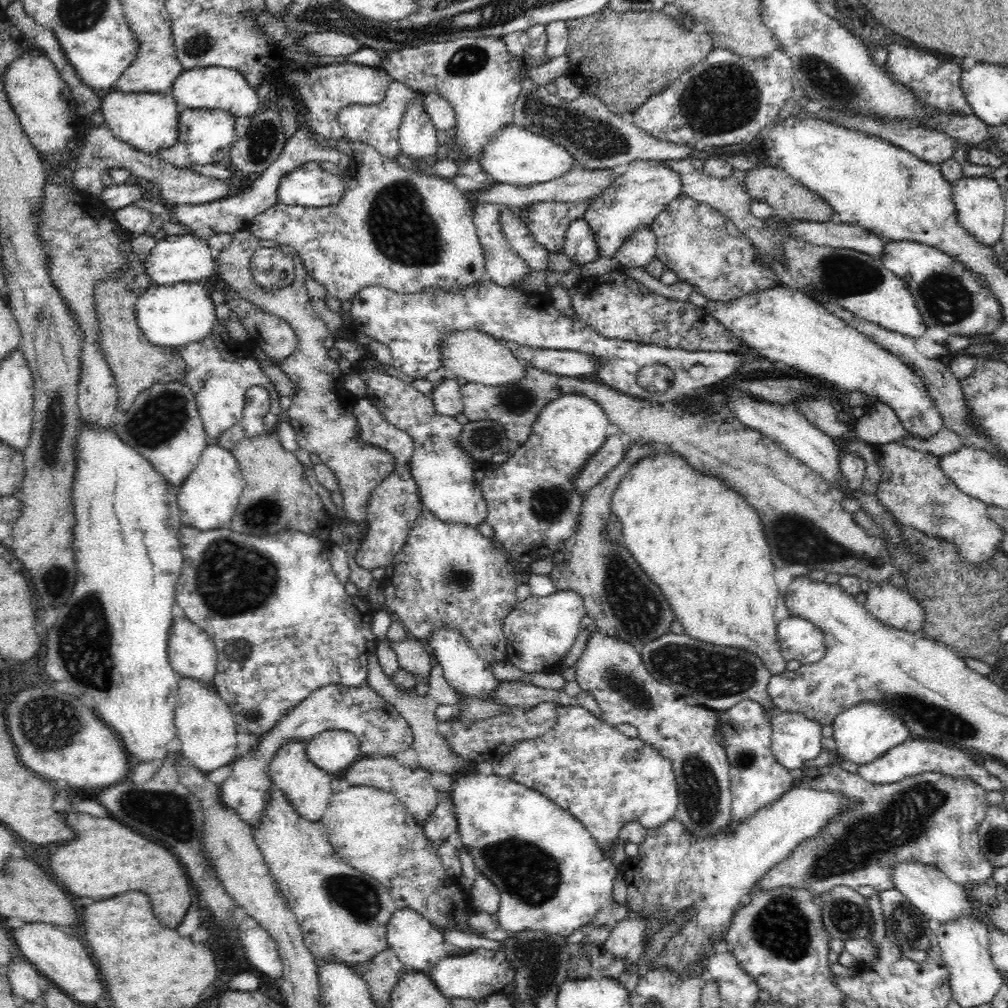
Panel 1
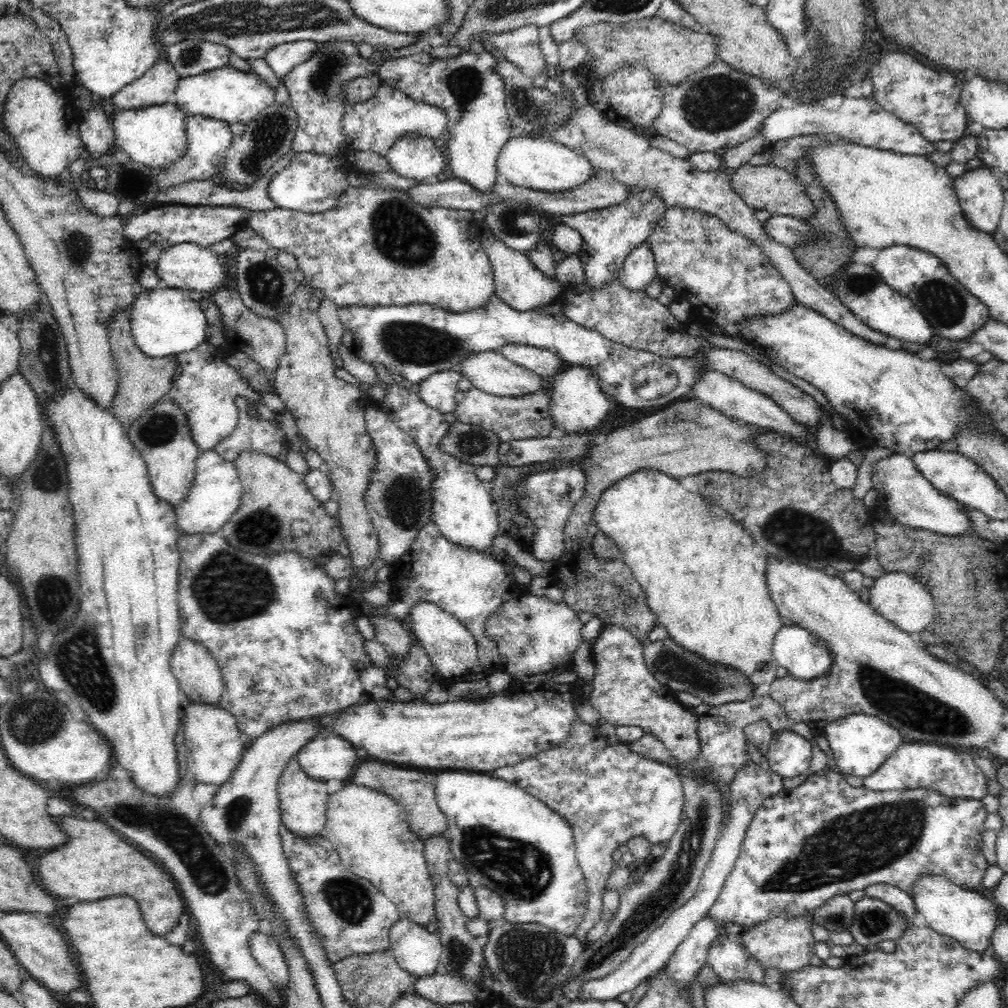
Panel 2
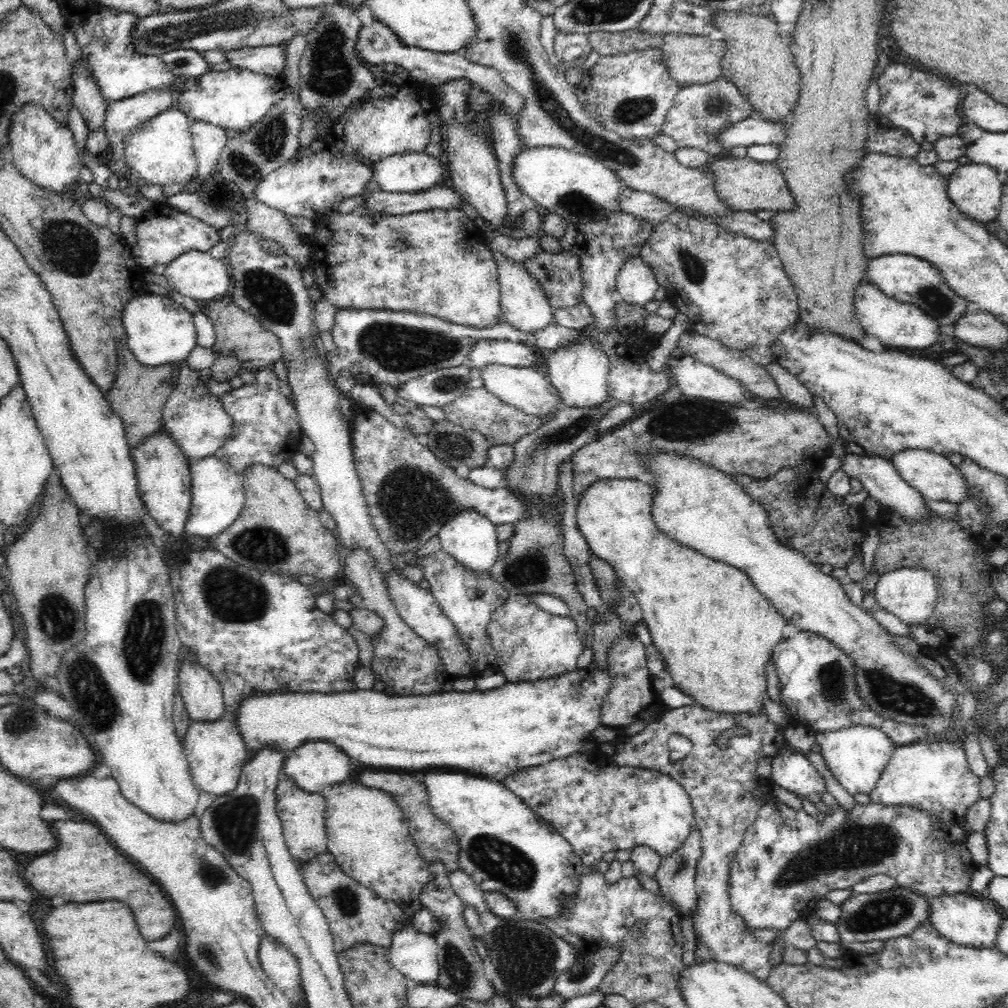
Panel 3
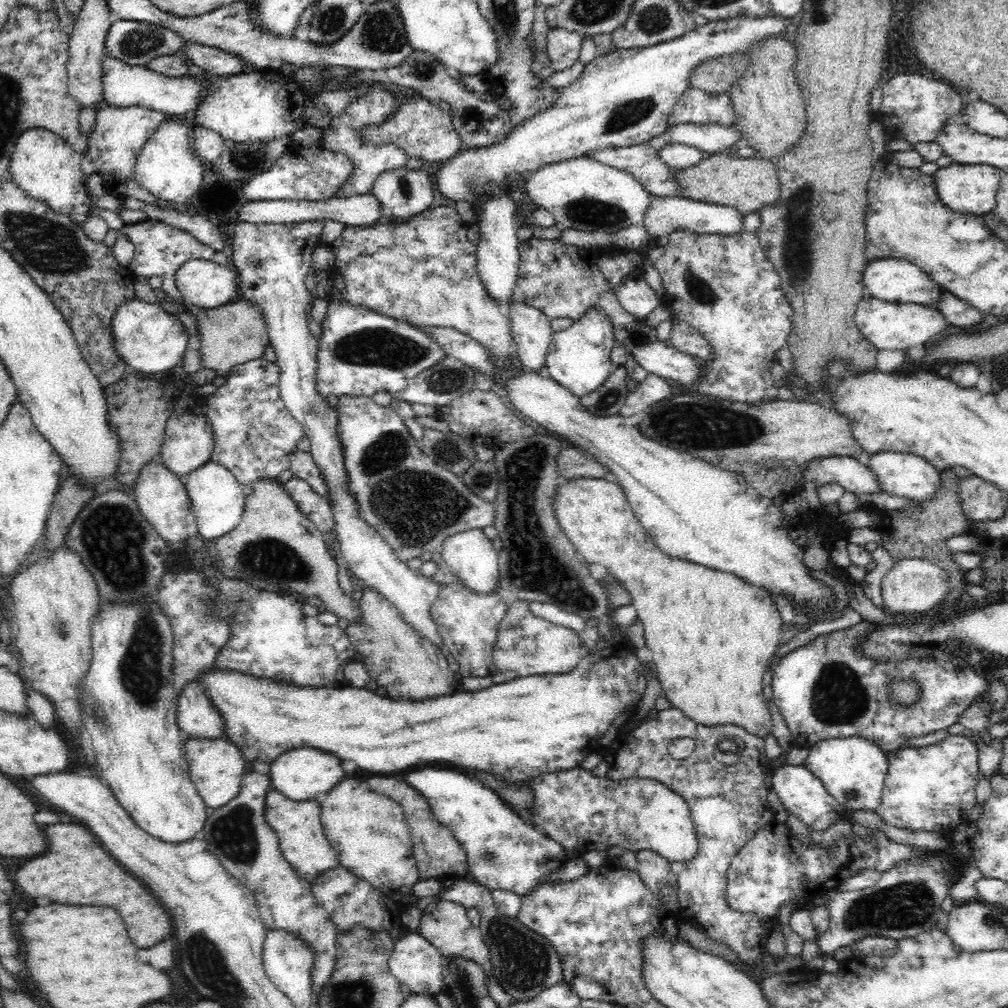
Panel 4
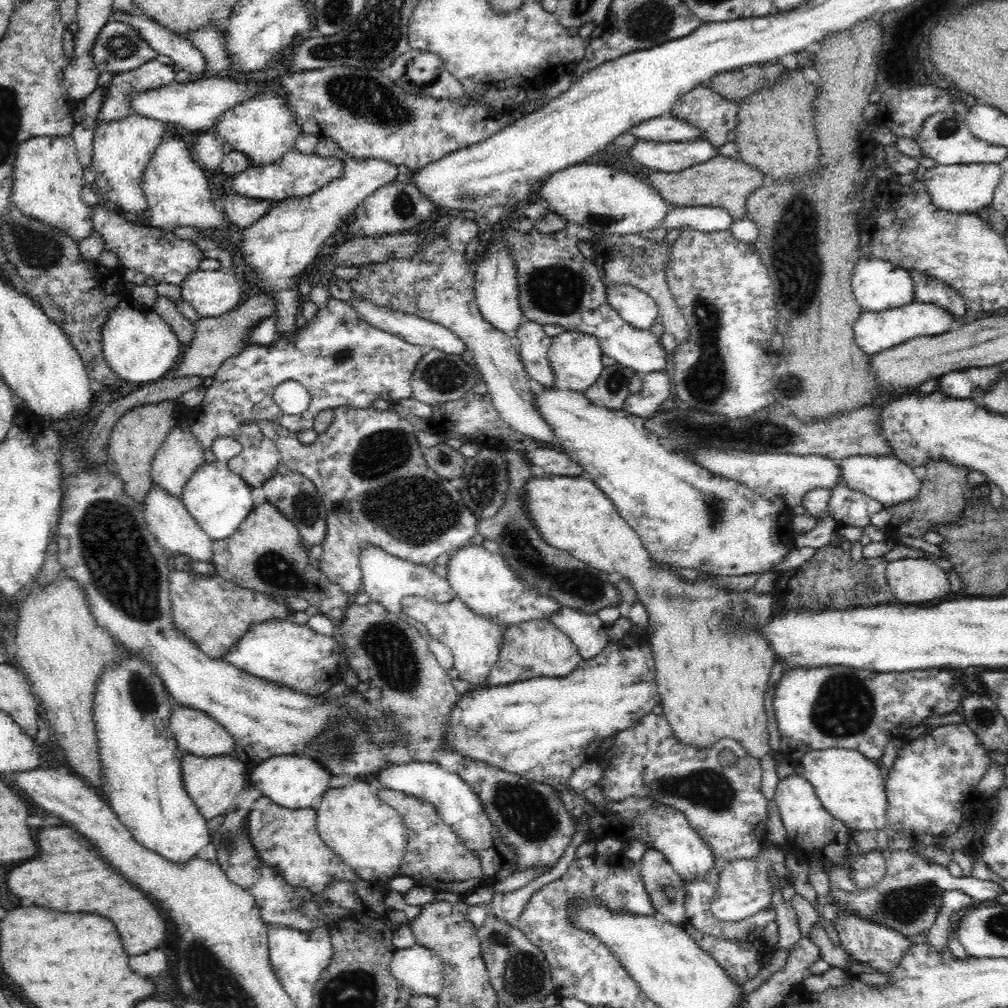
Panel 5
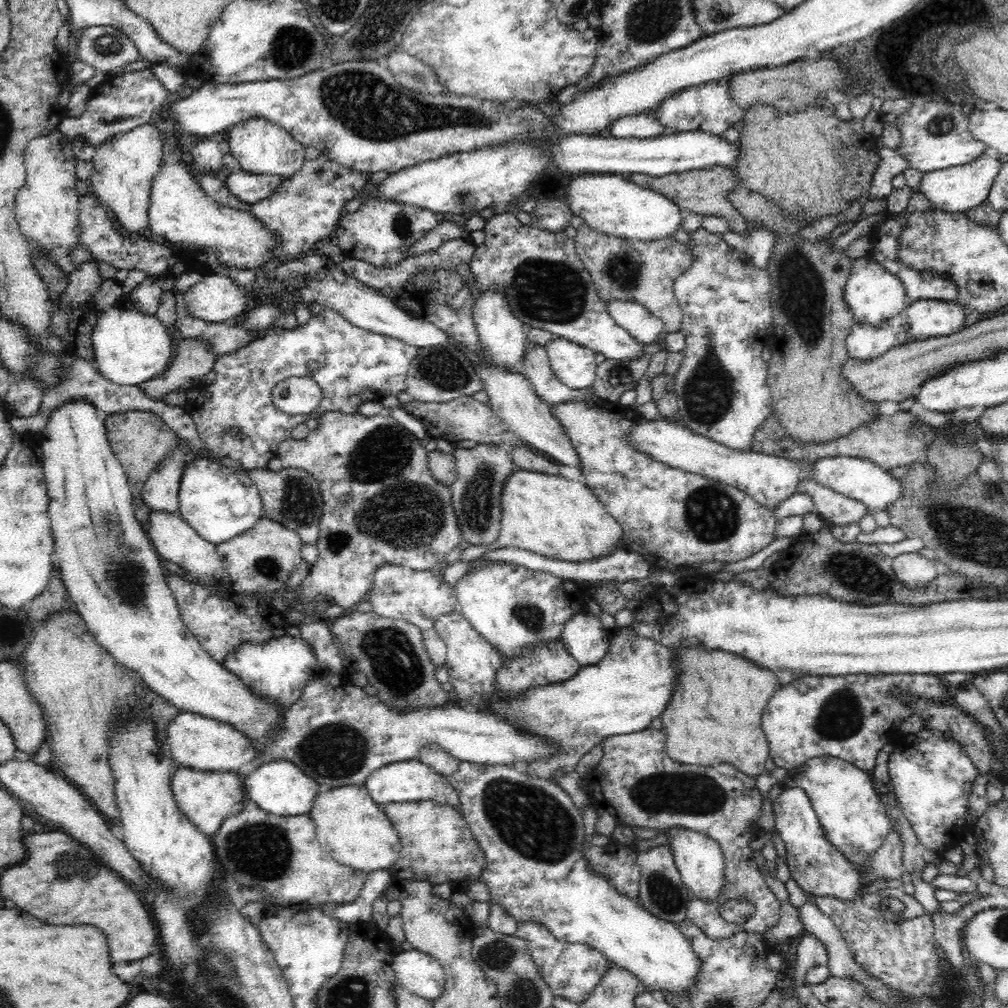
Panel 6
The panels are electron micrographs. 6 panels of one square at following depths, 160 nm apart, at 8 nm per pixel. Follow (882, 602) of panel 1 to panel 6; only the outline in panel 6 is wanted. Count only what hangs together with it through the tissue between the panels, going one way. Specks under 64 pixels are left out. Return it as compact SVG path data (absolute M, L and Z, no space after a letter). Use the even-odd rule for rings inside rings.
M919 553L901 554L892 562L898 580L910 588L928 586L938 576L934 563Z

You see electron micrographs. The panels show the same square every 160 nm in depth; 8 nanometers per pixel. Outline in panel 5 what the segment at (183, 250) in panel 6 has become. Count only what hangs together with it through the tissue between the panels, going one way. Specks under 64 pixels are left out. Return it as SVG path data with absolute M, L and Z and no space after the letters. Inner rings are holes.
M168 136L163 138L158 148L156 148L154 156L149 161L142 176L142 188L147 200L146 216L148 224L146 226L152 228L162 228L168 231L174 231L180 226L193 226L198 230L230 230L232 224L224 227L224 222L228 220L226 212L214 205L214 201L208 189L208 181L204 170L192 159L191 152L186 145L186 142L178 136Z

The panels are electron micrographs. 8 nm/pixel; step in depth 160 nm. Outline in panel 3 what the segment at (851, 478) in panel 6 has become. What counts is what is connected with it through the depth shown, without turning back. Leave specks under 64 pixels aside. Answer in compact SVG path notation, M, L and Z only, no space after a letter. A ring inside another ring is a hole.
M904 449L892 455L889 460L895 464L900 478L912 488L922 493L925 500L937 500L960 504L967 498L966 481L958 466L954 466L948 456L918 449Z

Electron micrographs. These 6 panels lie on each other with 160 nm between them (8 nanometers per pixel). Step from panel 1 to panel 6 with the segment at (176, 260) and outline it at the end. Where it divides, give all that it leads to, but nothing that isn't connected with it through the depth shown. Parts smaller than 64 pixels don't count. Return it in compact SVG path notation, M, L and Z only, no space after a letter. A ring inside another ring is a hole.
M208 272L203 274L202 280L190 287L185 293L185 305L188 314L201 318L206 322L234 321L234 318L246 310L246 294L235 280L225 274Z

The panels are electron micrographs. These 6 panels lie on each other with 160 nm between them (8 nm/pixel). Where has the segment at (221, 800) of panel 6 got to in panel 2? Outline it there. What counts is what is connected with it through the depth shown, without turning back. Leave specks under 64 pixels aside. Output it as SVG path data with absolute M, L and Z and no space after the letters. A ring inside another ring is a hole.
M182 696L180 723L184 727L185 750L188 753L186 777L195 783L222 786L240 764L246 746L240 741L240 729L236 717L219 704L194 704Z

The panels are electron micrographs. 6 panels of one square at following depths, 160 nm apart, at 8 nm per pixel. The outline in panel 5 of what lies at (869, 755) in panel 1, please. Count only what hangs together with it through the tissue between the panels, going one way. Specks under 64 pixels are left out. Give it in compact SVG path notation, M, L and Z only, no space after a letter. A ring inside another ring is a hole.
M824 748L806 752L799 760L800 775L814 788L820 799L822 808L825 808L836 820L841 820L846 828L852 832L858 830L882 830L887 826L888 799L886 794L885 776L881 765L877 761L868 760L864 754L851 748Z

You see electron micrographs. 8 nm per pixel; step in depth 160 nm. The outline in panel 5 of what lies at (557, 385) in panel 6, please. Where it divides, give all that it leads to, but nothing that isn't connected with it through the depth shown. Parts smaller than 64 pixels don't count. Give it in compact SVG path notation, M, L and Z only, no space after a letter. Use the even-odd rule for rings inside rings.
M527 319L524 324L520 324L517 337L520 341L519 357L527 375L543 388L555 386L554 371L547 357L553 337L545 335L542 324Z

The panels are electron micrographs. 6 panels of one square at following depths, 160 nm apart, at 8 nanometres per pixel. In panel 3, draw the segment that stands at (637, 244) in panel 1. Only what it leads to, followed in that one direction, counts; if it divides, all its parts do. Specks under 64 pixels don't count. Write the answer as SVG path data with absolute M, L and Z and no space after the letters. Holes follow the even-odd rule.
M634 256L624 263L616 277L617 297L627 304L644 307L654 300L659 286L654 271L640 258Z

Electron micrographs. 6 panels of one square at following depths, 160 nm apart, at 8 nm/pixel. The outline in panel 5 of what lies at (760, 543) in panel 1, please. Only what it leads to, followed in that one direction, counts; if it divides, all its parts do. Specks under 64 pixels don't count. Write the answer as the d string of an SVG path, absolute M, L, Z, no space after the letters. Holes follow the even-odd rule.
M586 476L529 478L523 486L523 502L532 523L548 545L601 572L620 574L636 589L638 601L647 608L649 622L646 630L653 651L658 692L662 696L664 716L668 718L676 740L694 748L712 748L718 740L729 738L739 742L750 756L760 760L771 752L764 700L775 655L770 643L759 634L759 628L773 615L774 600L770 594L755 591L759 576L712 576L695 582L689 582L690 576L676 576L668 570L672 567L650 558L638 534L620 517L612 501ZM656 564L660 566L656 568ZM742 625L746 625L746 630L739 632ZM728 627L730 632L727 632Z

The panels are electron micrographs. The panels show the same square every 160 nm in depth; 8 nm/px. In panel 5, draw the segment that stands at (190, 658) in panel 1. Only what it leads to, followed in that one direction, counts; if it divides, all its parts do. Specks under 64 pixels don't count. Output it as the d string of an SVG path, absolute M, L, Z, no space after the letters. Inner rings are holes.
M182 704L169 718L177 749L196 756L230 756L236 748L234 737L211 716Z

